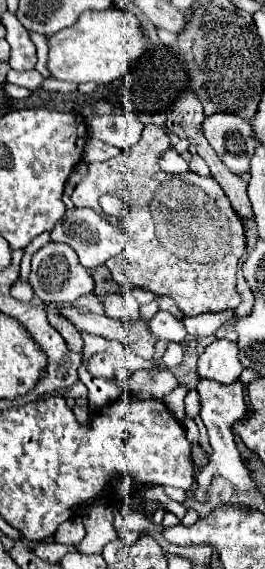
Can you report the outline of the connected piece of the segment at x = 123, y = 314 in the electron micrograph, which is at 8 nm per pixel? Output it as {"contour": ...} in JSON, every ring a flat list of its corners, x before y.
{"contour":[[112,293,112,295,104,295,98,297,98,301,104,307,104,313,108,317,116,317,124,323,132,323,132,319,138,319,138,301,130,295,130,293]]}

